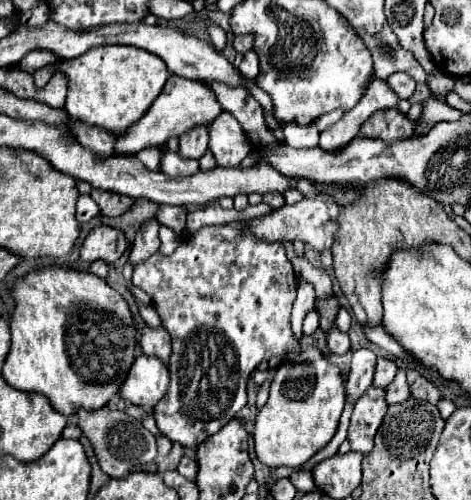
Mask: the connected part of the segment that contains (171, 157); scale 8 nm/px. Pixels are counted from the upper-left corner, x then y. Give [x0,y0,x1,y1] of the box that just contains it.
[161,149,199,177]

